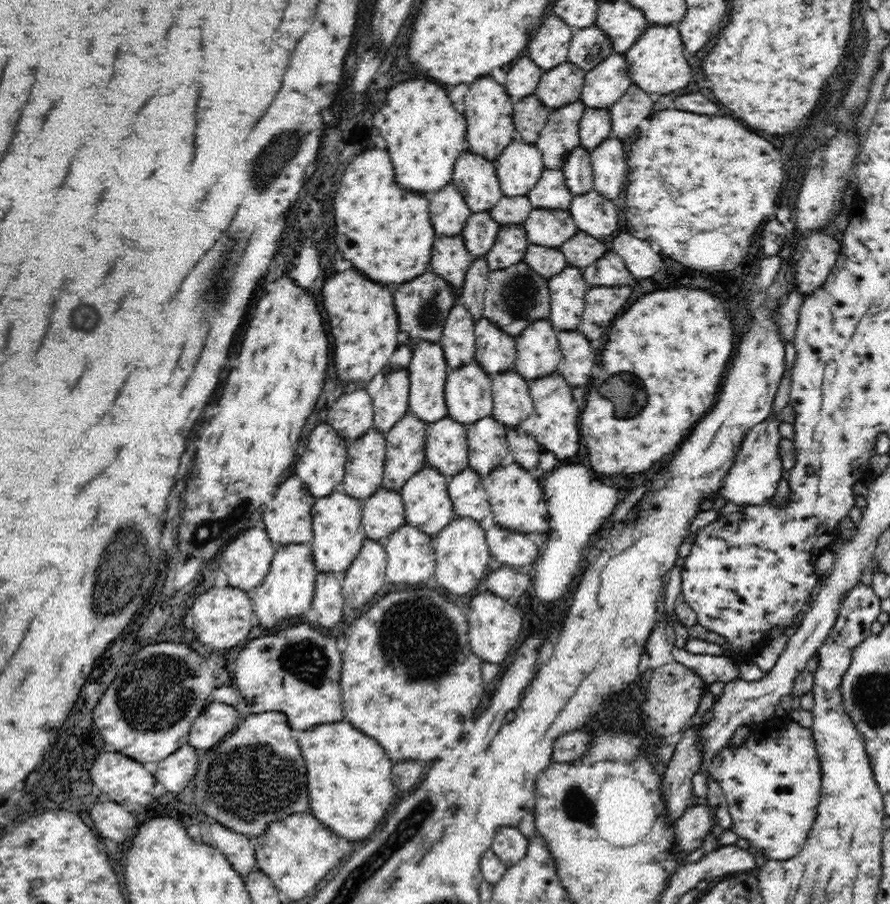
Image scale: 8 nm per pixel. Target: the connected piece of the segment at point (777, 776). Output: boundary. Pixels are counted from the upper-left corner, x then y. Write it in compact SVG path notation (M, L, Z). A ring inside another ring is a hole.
M774 716L763 724L754 726L742 746L722 748L712 762L707 773L722 787L734 834L748 841L752 849L762 852L764 862L790 860L796 856L806 845L822 797L822 761L812 731L785 717Z

